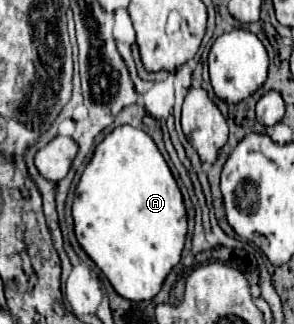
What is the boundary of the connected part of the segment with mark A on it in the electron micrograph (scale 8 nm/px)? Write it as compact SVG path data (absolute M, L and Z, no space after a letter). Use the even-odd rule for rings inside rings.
M115 127L95 147L95 153L81 173L79 185L75 189L71 215L75 237L83 251L103 271L113 289L129 301L153 299L159 293L163 279L181 259L187 235L187 211L183 205L183 197L157 145L145 131L137 127Z

